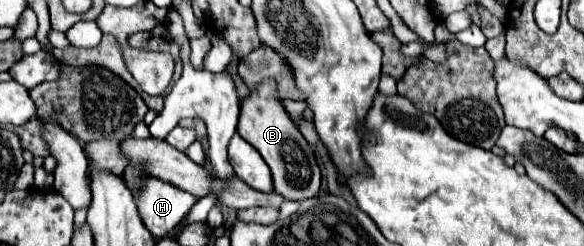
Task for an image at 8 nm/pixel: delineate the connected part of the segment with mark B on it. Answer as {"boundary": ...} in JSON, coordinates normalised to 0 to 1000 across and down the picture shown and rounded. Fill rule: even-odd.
{"boundary":[[[471,325],[450,333],[433,382],[426,382],[426,398],[416,407],[406,537],[450,634],[450,650],[464,683],[467,756],[474,789],[481,789],[488,813],[509,821],[543,797],[550,756],[550,699],[536,602],[512,545],[509,512],[481,431],[481,407],[471,398]]]}

